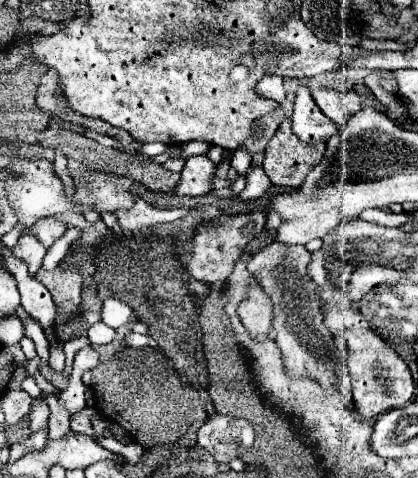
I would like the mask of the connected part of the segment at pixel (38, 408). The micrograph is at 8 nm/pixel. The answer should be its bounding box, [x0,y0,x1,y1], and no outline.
[30,396,50,434]

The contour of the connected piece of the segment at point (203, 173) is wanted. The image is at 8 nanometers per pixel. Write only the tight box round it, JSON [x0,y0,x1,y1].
[174,154,216,196]

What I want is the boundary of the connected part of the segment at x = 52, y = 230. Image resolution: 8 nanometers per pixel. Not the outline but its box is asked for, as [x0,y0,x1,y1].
[22,218,68,250]

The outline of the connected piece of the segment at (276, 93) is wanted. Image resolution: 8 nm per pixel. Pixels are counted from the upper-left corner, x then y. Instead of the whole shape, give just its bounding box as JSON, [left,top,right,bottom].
[256,76,286,102]

